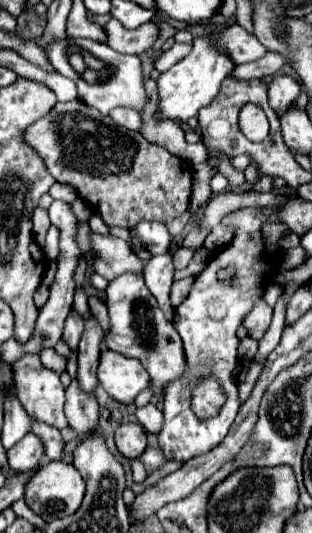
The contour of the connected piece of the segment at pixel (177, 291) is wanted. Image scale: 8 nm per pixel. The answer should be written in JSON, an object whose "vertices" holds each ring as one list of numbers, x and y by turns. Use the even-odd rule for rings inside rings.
{"vertices":[[188,277,188,279,180,279,180,281,174,281,172,283,172,289,170,289,170,303,172,307,176,309,176,301,184,301,190,293,190,287,192,287,192,281,194,277]]}

